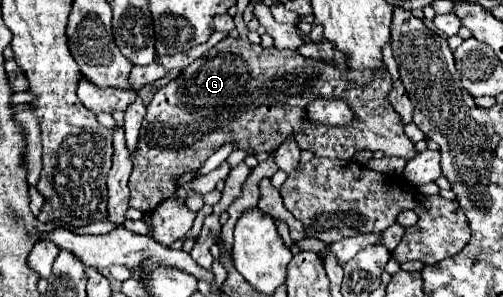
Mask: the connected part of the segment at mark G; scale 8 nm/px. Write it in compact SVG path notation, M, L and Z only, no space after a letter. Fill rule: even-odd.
M224 38L208 54L194 60L186 70L182 70L176 78L172 78L164 88L154 94L154 100L148 104L148 114L142 122L142 130L138 136L138 146L134 150L132 162L134 170L130 176L130 208L136 208L144 214L150 214L162 200L170 198L176 190L176 180L182 172L198 170L204 162L226 142L238 142L240 150L250 154L272 152L276 150L286 136L296 134L296 142L302 150L310 150L314 156L326 158L342 158L350 160L360 150L370 152L384 152L386 156L404 158L406 162L418 156L414 142L404 134L404 124L400 114L388 104L386 96L392 86L392 76L388 68L382 70L343 70L318 62L312 58L300 56L296 50L276 50L276 48L262 48L260 44L250 44L248 38ZM314 96L342 96L350 100L354 108L354 124L346 128L318 128L318 124L310 124L306 118L306 104Z

